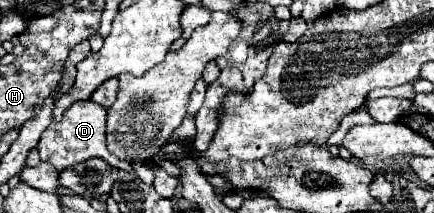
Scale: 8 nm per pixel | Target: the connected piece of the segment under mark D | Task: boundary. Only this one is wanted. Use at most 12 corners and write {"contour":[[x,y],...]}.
{"contour":[[73,104],[39,154],[59,172],[93,156],[136,176],[105,146],[105,108]]}

